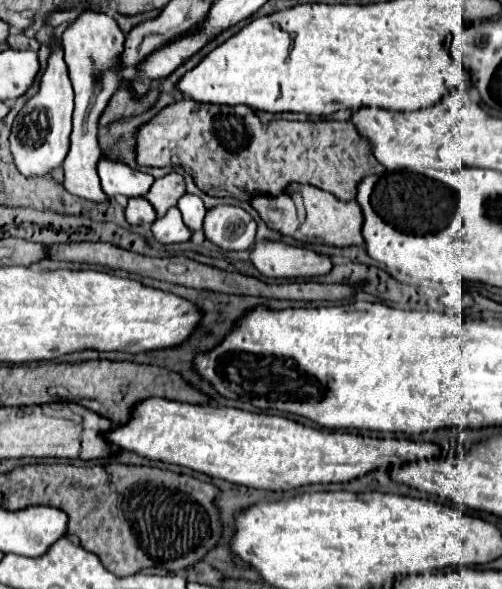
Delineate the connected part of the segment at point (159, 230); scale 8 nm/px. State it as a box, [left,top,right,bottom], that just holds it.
[152,207,192,243]

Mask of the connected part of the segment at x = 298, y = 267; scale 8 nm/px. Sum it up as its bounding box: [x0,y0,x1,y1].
[250,241,332,277]

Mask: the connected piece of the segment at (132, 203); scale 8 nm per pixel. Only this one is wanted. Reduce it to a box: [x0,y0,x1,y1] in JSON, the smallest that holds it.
[126,197,156,225]

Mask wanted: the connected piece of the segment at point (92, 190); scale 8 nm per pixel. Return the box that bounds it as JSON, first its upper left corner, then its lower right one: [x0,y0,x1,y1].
[62,9,124,203]

